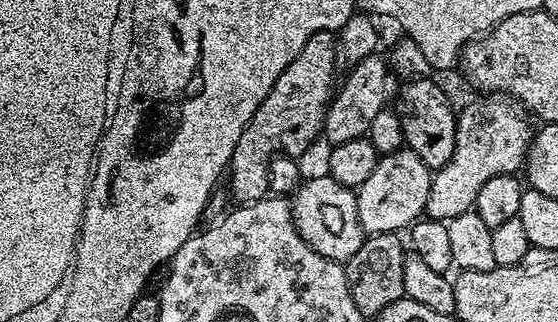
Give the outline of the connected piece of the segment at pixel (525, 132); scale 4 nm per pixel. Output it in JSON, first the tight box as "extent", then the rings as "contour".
{"extent":[425,96,533,222],"contour":[[[479,96],[476,102],[468,104],[464,110],[460,109],[455,124],[455,151],[442,168],[434,171],[429,188],[429,200],[425,211],[428,219],[437,222],[447,222],[453,216],[461,216],[461,212],[474,207],[477,196],[493,176],[502,174],[518,175],[524,169],[527,160],[527,149],[531,146],[533,137],[532,119],[524,116],[525,111],[518,102],[507,96]]]}

